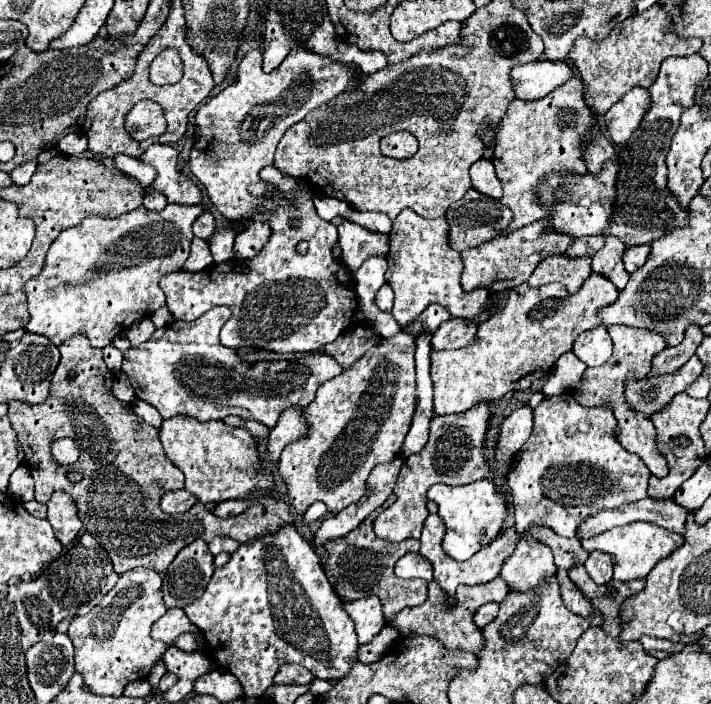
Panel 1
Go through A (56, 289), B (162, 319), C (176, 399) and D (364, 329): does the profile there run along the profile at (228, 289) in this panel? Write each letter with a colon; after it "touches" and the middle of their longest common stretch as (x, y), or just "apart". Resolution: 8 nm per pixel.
A: touches (162, 279)
B: touches (170, 311)
C: touches (222, 325)
D: touches (338, 335)

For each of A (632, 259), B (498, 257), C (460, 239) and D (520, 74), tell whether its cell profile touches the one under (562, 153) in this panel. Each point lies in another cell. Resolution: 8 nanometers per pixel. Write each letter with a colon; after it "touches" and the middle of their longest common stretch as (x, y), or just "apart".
A: apart
B: touches (522, 227)
C: touches (511, 213)
D: touches (548, 93)

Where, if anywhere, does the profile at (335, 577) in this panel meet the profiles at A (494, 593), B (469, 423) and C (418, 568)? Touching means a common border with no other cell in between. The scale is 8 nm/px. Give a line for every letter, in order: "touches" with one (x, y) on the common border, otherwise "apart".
A: touches (412, 606)
B: touches (383, 538)
C: touches (407, 578)

